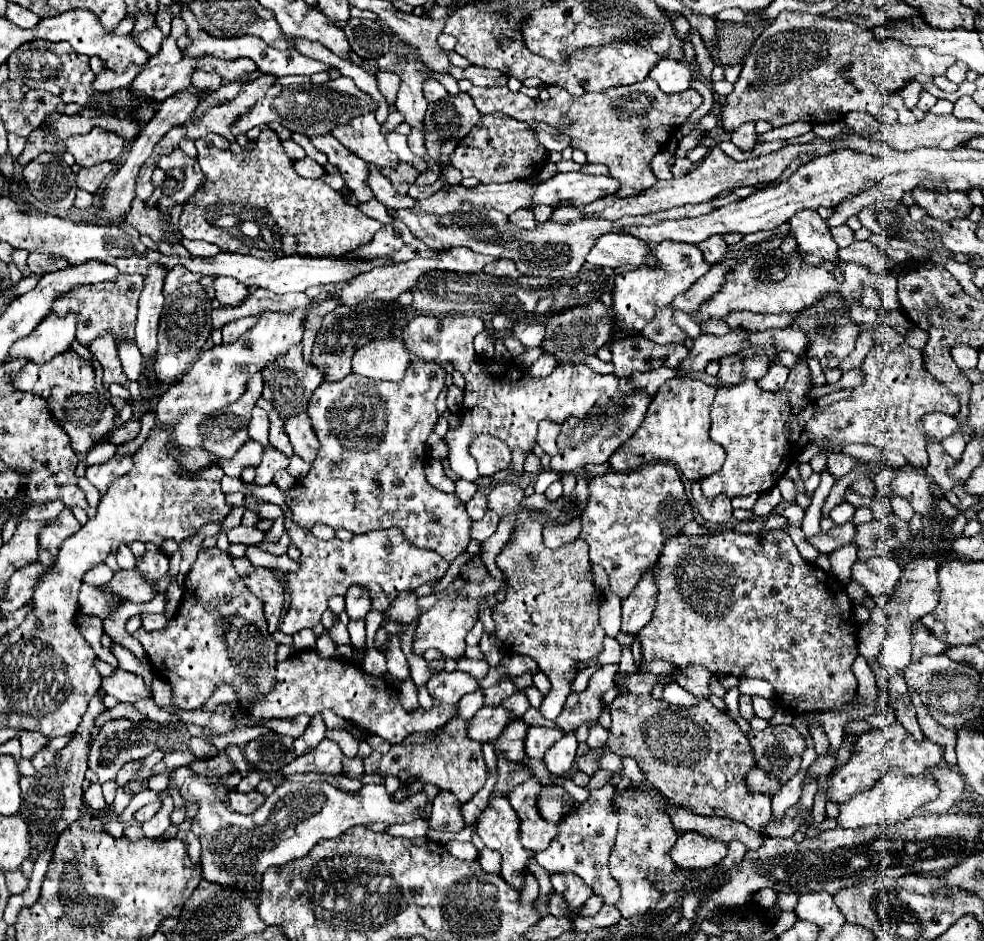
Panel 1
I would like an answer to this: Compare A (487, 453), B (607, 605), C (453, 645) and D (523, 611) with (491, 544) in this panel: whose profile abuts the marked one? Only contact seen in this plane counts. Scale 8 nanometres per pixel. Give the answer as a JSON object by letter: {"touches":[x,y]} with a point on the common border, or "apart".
{"A":"apart","B":"apart","C":{"touches":[495,578]},"D":{"touches":[505,543]}}

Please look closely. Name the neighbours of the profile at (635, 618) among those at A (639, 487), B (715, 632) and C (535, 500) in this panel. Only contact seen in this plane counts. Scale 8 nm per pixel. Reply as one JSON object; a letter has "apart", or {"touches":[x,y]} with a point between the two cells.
{"A":{"touches":[638,582]},"B":{"touches":[656,598]},"C":"apart"}

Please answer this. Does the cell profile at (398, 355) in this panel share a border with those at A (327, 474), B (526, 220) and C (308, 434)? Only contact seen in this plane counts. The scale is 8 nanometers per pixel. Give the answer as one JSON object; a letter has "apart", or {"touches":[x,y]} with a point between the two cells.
{"A":{"touches":[381,379]},"B":"apart","C":"apart"}

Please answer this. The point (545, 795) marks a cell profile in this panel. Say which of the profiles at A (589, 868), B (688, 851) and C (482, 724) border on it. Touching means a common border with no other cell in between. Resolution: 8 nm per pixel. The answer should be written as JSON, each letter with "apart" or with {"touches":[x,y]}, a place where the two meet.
{"A":{"touches":[568,814]},"B":"apart","C":"apart"}

